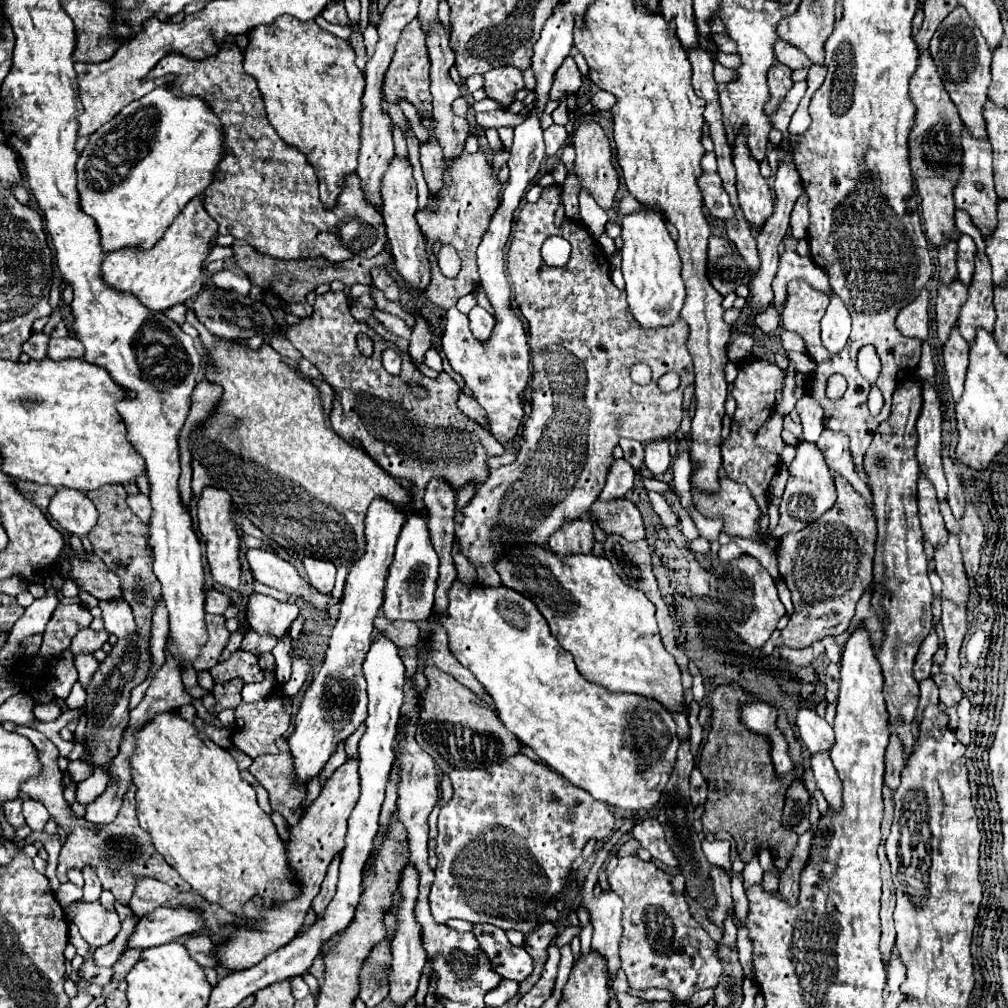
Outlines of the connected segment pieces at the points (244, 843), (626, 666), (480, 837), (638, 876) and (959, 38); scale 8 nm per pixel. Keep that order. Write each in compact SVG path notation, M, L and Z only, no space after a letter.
M158 713L134 737L136 737L136 747L134 747L134 753L130 755L130 767L132 767L132 783L138 787L138 791L136 791L136 805L138 805L136 807L136 813L138 813L138 821L140 821L140 827L150 833L152 845L168 861L168 865L172 865L180 873L180 877L186 879L192 885L192 889L196 889L208 903L218 903L224 909L228 909L230 913L234 913L234 915L242 915L244 903L250 901L250 897L254 897L254 895L258 895L258 897L264 899L264 907L272 907L274 903L294 899L296 893L300 891L300 887L292 879L292 869L288 867L286 843L278 837L272 819L258 807L258 803L256 803L256 791L252 789L250 783L246 783L240 777L240 771L236 767L234 757L226 749L218 747L208 735L196 731L196 727L194 727L192 721L186 721L180 715L176 715L176 713Z
M524 543L522 547L508 549L496 561L494 569L498 571L504 587L510 587L522 593L524 597L530 597L530 601L534 601L538 611L548 621L552 635L568 653L574 655L576 669L588 681L604 685L612 693L636 693L636 695L652 697L670 711L682 709L684 697L682 697L680 669L674 657L668 655L668 651L660 641L656 617L654 617L654 605L648 601L644 593L624 585L606 557L594 553L558 557L548 549L548 545L542 547L534 543Z
M522 753L512 755L512 757L508 757L496 765L490 765L490 767L454 769L450 773L450 781L452 781L454 793L452 793L452 799L446 805L442 805L440 815L438 815L438 837L436 837L438 865L434 869L436 879L430 889L430 909L432 909L436 923L446 923L448 919L456 917L456 919L466 919L470 923L490 923L490 925L496 925L504 931L516 929L516 931L522 931L524 935L528 935L538 925L538 907L546 907L542 899L546 897L546 903L550 903L566 887L566 875L570 871L570 865L582 853L582 847L586 845L586 841L588 839L608 839L614 833L614 815L606 809L606 803L592 799L588 793L584 793L584 789L568 783L564 777L560 777L550 767L532 761Z
M630 855L618 859L608 881L624 901L620 961L634 989L670 989L676 995L674 1005L678 1005L690 999L692 993L718 985L722 973L722 965L716 957L718 945L690 915L682 875L666 875L654 863Z
M956 7L936 29L932 41L930 41L930 53L938 67L938 73L942 75L944 87L950 95L950 99L956 103L958 113L966 125L966 129L978 137L986 137L986 121L982 117L982 107L986 101L986 91L990 85L990 61L992 51L988 43L984 41L980 29L976 23L968 17L964 7Z

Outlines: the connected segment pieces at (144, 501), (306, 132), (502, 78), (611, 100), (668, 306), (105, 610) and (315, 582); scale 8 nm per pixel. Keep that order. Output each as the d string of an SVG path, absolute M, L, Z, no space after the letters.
M136 493L136 495L128 495L128 499L126 499L126 503L128 503L128 507L144 521L144 523L148 523L148 519L150 519L150 503L148 503L148 497L144 495L144 493Z
M291 15L278 17L271 25L259 25L248 35L248 49L244 53L244 71L256 79L266 115L276 133L288 143L300 149L308 163L314 167L320 181L320 201L326 209L336 207L338 195L344 189L344 179L356 171L358 149L360 149L360 111L364 79L360 69L354 65L354 51L350 45L320 29L316 21L300 21Z
M500 67L492 69L482 75L484 77L484 91L490 99L498 101L504 109L510 107L510 103L516 99L516 91L524 89L522 71L516 67Z
M596 91L596 93L590 97L590 103L592 103L594 107L606 111L606 109L610 109L610 107L616 103L616 97L612 97L612 95L606 93L606 91Z
M642 205L638 213L630 213L620 223L622 237L622 275L626 281L628 307L634 319L646 327L664 327L672 325L680 317L680 309L684 303L684 281L680 277L682 261L676 251L676 243L672 241L666 219L660 207Z
M112 599L112 601L98 601L98 607L102 609L102 621L104 621L104 629L112 635L116 635L118 639L130 637L136 633L136 623L134 623L134 615L132 609L128 607L128 603L124 599Z
M312 557L302 559L308 583L320 591L320 593L330 593L334 589L334 577L336 577L336 565L332 561L320 561Z

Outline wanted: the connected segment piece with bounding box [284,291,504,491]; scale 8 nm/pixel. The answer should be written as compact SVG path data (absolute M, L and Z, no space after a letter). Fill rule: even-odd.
M328 291L316 295L314 313L304 317L296 325L284 329L286 339L308 359L334 389L334 403L330 413L332 429L352 441L352 445L364 447L366 453L394 479L414 483L418 491L424 491L430 479L444 479L454 489L470 481L484 483L488 477L486 459L502 455L504 447L492 433L482 429L476 421L466 417L456 401L460 387L448 373L440 373L438 379L424 377L412 367L408 353L400 351L394 343L384 341L366 323L352 317L348 297L344 291ZM366 333L374 341L374 355L364 357L356 347L356 335ZM386 347L394 347L402 357L402 373L390 375L380 361ZM420 385L426 389L426 397L418 399L408 387Z

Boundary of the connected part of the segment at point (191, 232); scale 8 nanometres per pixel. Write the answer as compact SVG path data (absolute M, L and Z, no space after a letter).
M194 197L152 249L120 249L108 253L100 267L102 281L106 281L110 289L132 293L150 311L166 311L178 303L186 303L188 299L194 299L202 289L202 265L208 255L210 239L216 235L216 231L218 225L204 211L202 199Z

